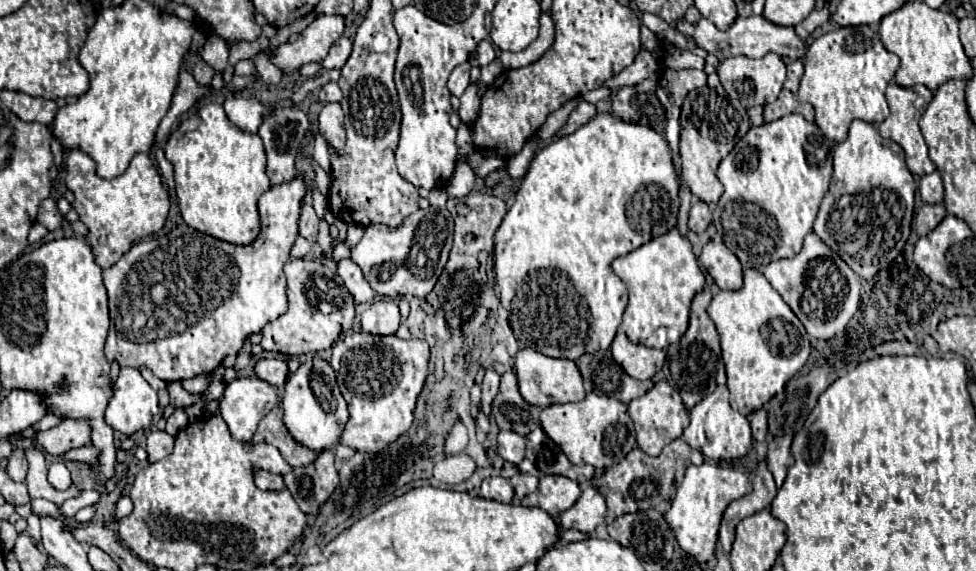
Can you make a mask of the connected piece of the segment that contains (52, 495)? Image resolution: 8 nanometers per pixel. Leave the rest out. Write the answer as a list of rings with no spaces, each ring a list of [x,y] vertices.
[[[32,446],[26,451],[25,455],[29,465],[25,484],[32,499],[38,499],[38,497],[42,497],[42,499],[52,499],[52,501],[60,507],[66,499],[78,497],[80,493],[84,493],[78,485],[72,485],[72,487],[66,489],[66,491],[56,491],[56,489],[52,489],[50,483],[47,481],[48,470],[44,453]]]

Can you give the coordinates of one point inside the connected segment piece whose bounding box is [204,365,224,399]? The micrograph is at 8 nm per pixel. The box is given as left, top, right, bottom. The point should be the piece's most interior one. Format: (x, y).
(215, 390)

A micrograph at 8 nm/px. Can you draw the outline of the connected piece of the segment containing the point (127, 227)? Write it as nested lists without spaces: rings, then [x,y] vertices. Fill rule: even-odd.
[[[74,149],[66,159],[66,187],[74,193],[74,209],[80,221],[88,227],[88,245],[96,263],[102,269],[112,267],[124,253],[130,251],[136,239],[158,233],[168,217],[170,199],[162,187],[158,169],[146,153],[138,153],[124,175],[116,179],[100,179],[94,171],[94,161],[82,151]]]

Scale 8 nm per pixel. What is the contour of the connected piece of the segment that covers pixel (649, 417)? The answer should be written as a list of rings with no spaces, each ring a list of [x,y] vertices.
[[[658,381],[646,395],[634,399],[628,405],[628,413],[634,421],[634,429],[636,429],[636,439],[638,439],[638,447],[656,457],[664,445],[668,445],[670,441],[678,439],[682,435],[682,429],[688,423],[688,409],[682,403],[682,397],[678,395],[678,391],[674,391],[666,381]]]

